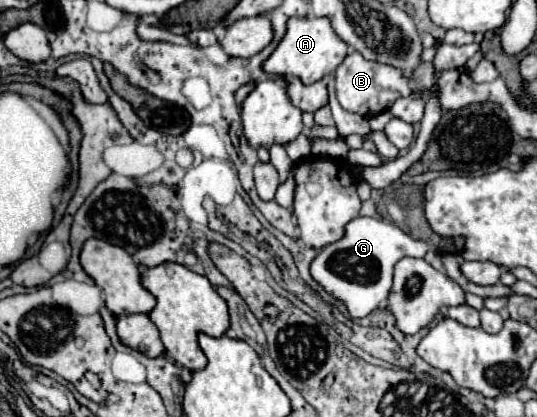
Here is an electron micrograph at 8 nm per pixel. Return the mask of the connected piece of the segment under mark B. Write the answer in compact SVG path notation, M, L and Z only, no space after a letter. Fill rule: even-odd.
M357 51L349 53L335 71L335 93L341 107L349 113L357 113L367 119L379 115L381 111L387 111L395 99L407 97L413 87L427 93L433 87L433 83L435 83L435 77L433 77L433 67L429 63L421 63L417 73L411 79L405 79L399 69L393 69L391 65L367 61Z

